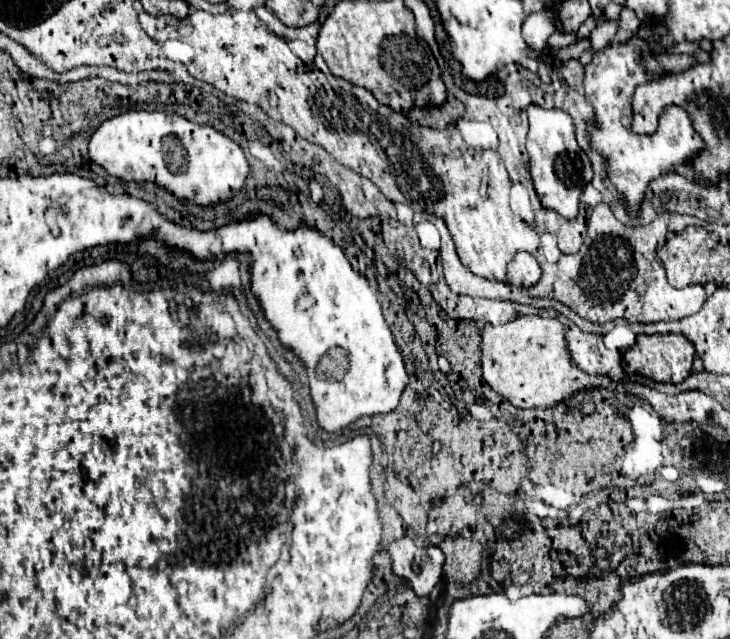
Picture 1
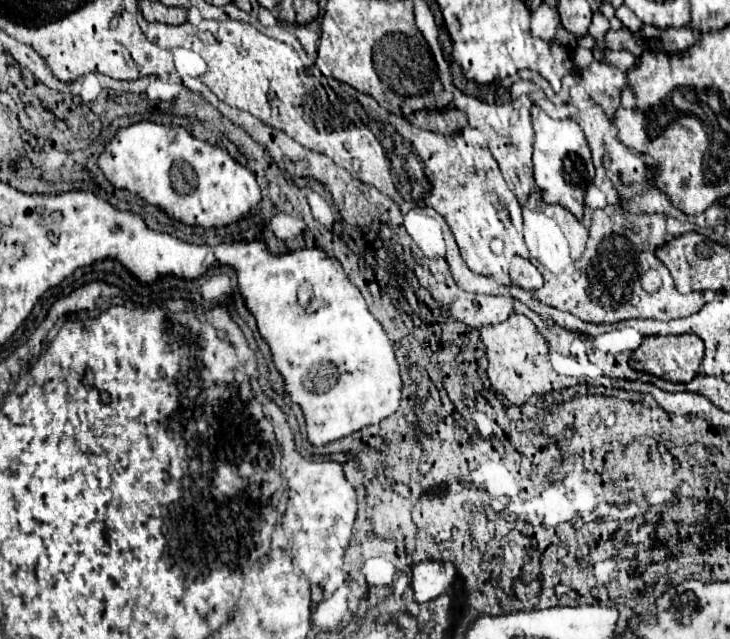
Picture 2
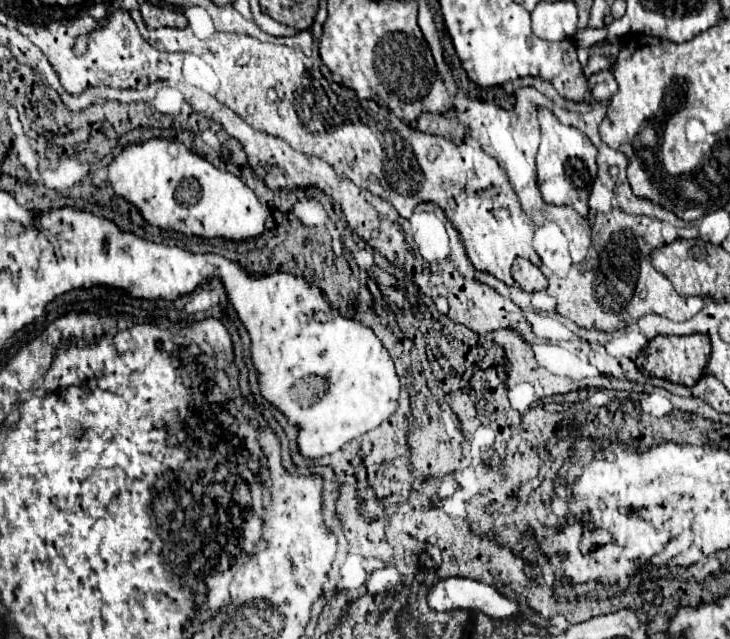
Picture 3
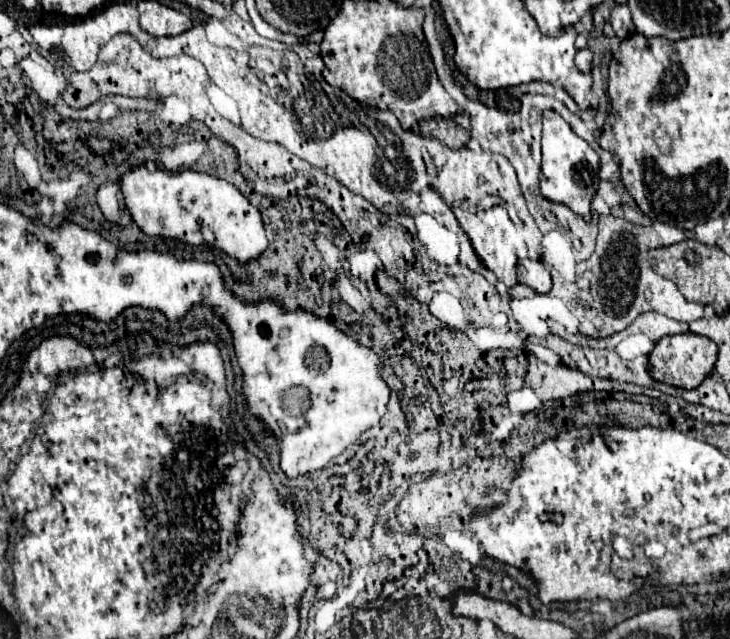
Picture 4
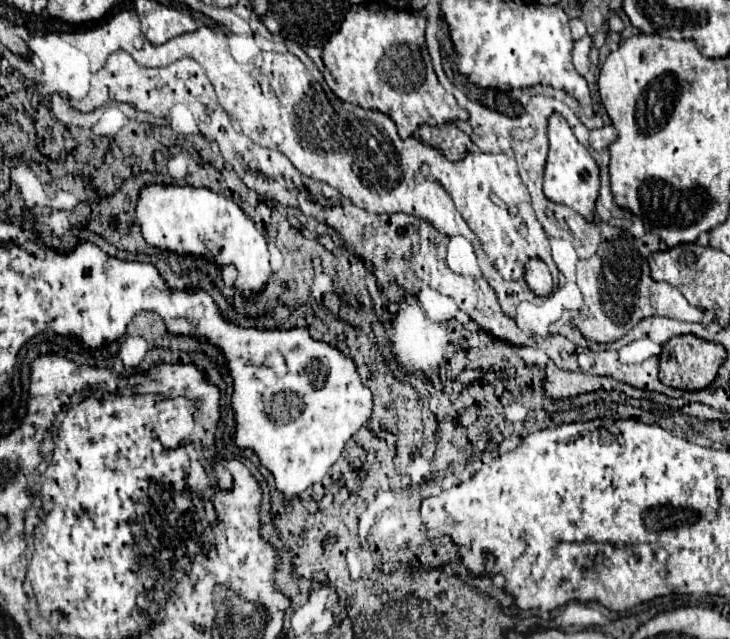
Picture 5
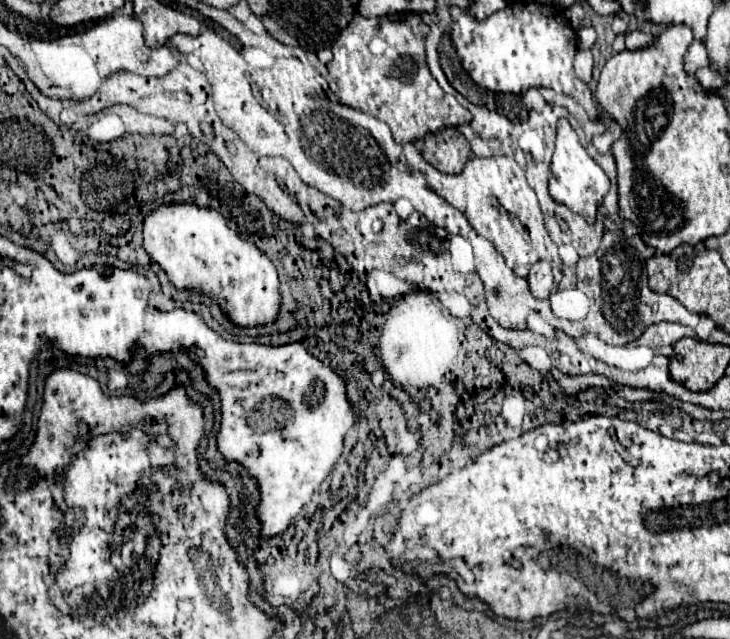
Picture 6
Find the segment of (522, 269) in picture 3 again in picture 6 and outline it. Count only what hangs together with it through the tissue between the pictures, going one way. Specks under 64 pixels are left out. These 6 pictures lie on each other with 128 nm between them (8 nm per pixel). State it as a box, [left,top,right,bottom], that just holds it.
[528,260,554,298]

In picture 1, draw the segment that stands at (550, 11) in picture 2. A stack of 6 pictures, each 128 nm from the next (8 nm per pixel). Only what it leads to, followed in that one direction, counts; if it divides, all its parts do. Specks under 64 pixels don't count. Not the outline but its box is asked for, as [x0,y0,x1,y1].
[522,10,554,54]

